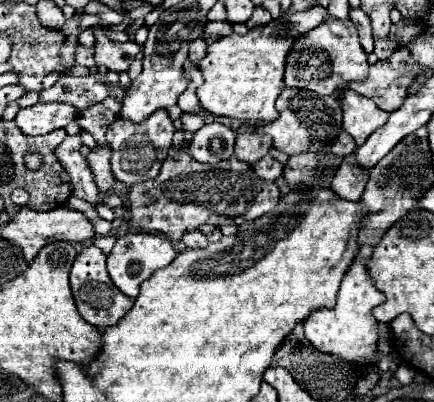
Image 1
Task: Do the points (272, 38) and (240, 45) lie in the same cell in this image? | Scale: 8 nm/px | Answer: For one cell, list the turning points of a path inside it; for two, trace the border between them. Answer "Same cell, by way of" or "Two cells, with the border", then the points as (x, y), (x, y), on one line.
Same cell, by way of (249, 47)

